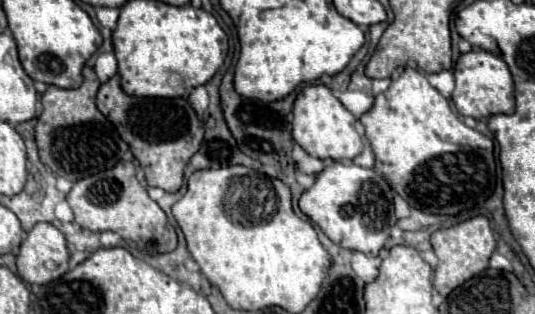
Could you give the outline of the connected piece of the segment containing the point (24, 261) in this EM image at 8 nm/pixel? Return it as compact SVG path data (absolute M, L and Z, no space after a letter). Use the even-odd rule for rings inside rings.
M38 223L20 245L16 257L18 275L26 283L46 285L68 271L68 259L70 253L64 235L52 223ZM46 261L54 261L54 269L48 269Z

